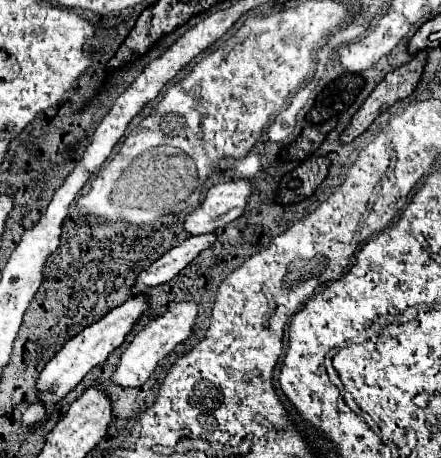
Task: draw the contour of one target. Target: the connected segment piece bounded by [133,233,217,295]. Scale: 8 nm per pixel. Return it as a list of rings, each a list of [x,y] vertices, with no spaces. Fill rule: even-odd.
[[[205,233],[205,235],[191,235],[189,239],[185,239],[181,245],[173,247],[171,251],[167,251],[159,261],[155,261],[151,267],[143,269],[135,287],[133,287],[133,295],[137,293],[145,293],[149,287],[165,283],[169,279],[173,279],[181,269],[185,269],[203,249],[211,247],[217,241],[215,233]]]

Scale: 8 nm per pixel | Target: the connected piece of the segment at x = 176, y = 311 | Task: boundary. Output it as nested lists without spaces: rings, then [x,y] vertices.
[[[181,301],[173,309],[169,309],[165,315],[153,319],[147,327],[143,327],[133,337],[129,347],[123,351],[119,367],[113,373],[113,381],[123,385],[123,387],[139,387],[139,385],[143,385],[151,377],[151,373],[155,371],[157,363],[163,357],[167,357],[179,343],[183,343],[193,333],[195,321],[197,321],[197,303],[195,301]]]

